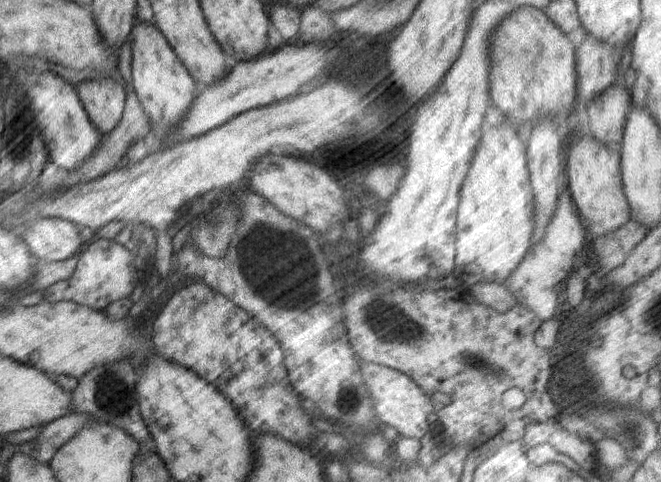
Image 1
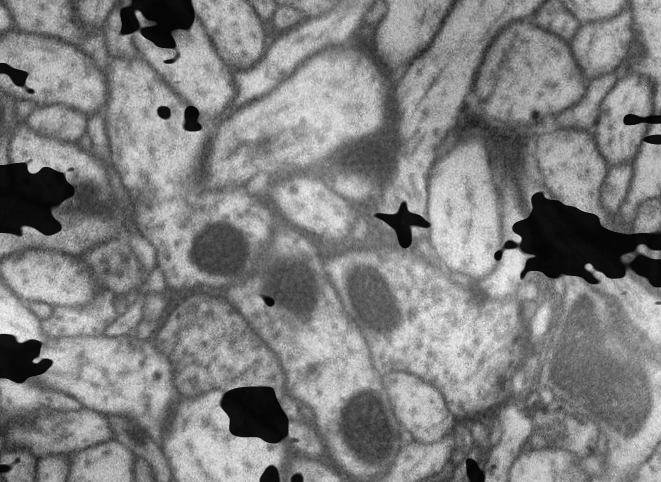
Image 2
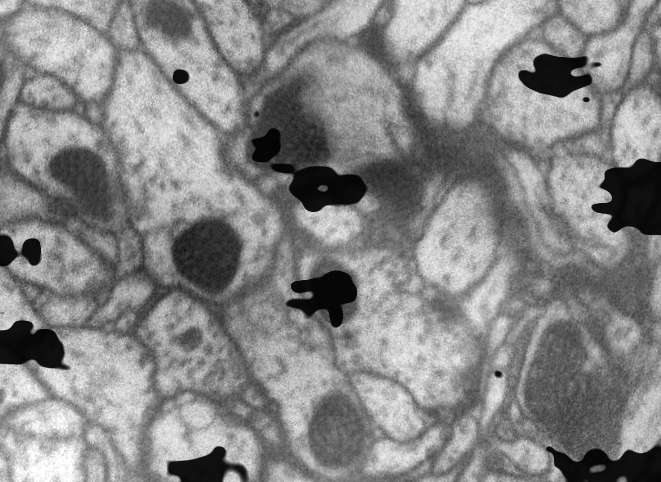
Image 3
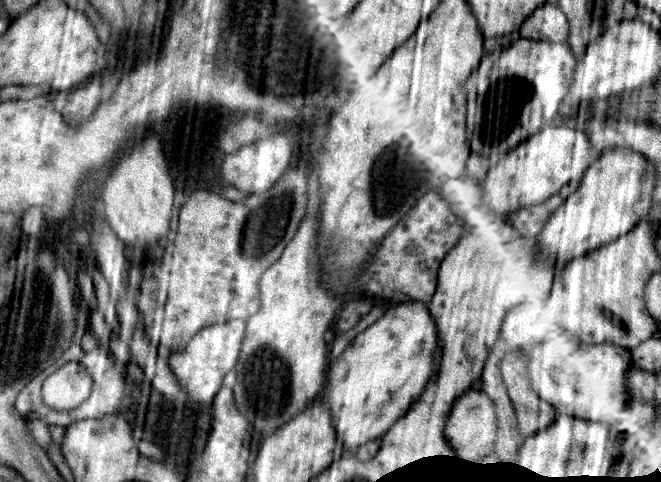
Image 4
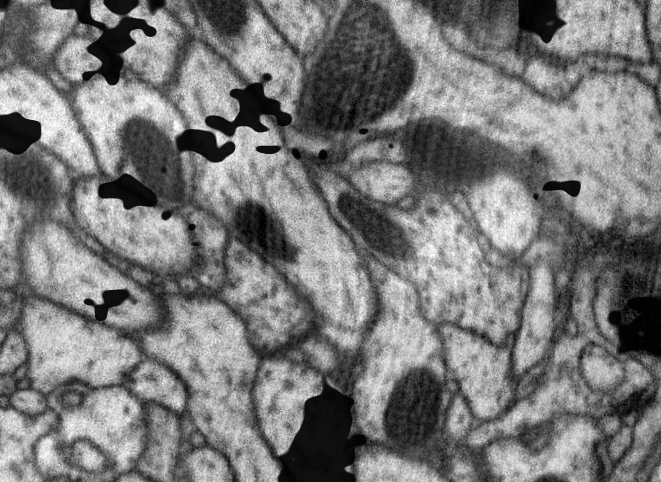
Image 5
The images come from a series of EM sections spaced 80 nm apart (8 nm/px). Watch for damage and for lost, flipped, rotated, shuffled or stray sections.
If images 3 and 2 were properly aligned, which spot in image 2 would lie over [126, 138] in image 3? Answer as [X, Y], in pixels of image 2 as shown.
[132, 156]

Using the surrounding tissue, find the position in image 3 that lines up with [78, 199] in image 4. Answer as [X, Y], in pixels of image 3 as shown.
[522, 267]

